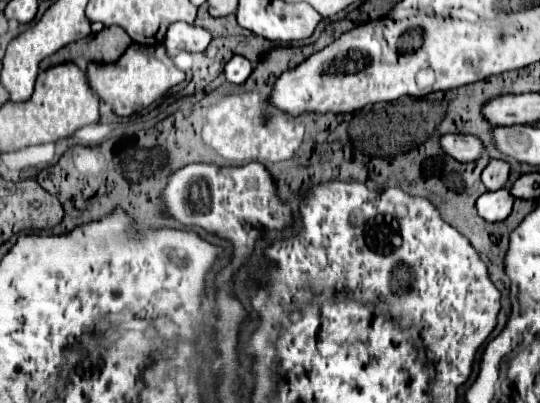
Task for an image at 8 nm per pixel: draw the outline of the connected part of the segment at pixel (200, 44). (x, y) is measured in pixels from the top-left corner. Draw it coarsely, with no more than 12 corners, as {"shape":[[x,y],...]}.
{"shape":[[174,22],[166,32],[166,54],[204,52],[212,36],[200,26]]}

